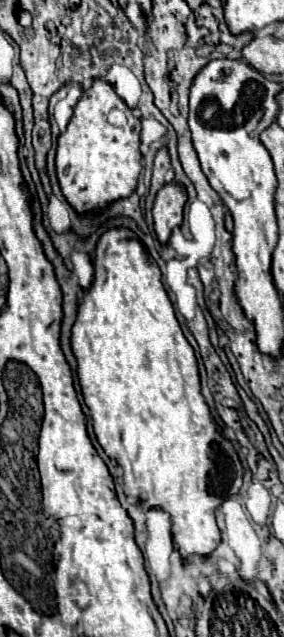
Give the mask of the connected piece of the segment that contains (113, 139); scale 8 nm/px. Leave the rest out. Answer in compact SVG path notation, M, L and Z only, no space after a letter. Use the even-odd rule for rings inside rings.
M94 80L76 104L66 132L58 136L56 176L66 202L80 216L94 216L108 204L130 196L136 190L140 170L140 120L122 102L122 98L118 98L106 80ZM112 108L118 108L128 116L128 124L124 128L108 124L106 116Z

